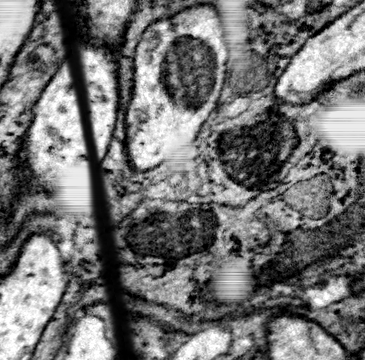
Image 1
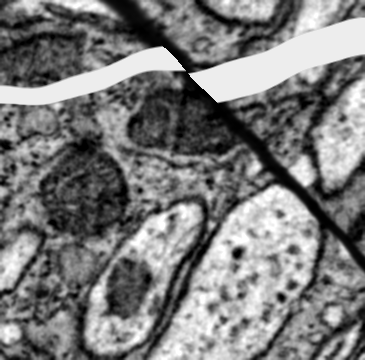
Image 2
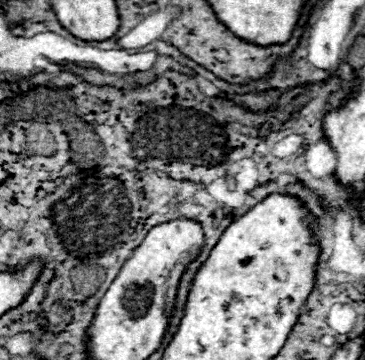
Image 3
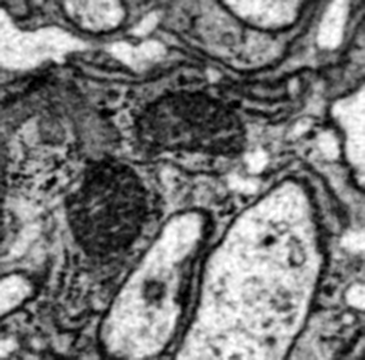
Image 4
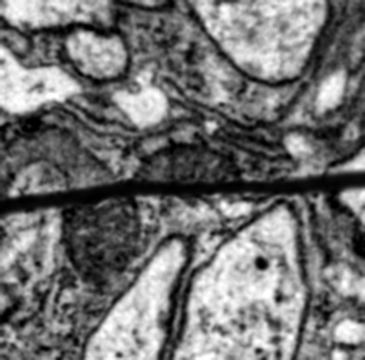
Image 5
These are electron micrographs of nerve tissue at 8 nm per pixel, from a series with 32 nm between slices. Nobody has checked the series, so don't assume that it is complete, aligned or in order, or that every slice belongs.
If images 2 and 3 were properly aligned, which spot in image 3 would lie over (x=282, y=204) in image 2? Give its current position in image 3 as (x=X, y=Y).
(x=283, y=210)

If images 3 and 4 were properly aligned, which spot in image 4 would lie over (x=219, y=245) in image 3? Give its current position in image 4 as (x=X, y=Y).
(x=235, y=229)

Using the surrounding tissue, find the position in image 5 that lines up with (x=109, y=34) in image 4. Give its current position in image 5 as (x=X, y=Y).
(x=110, y=79)

